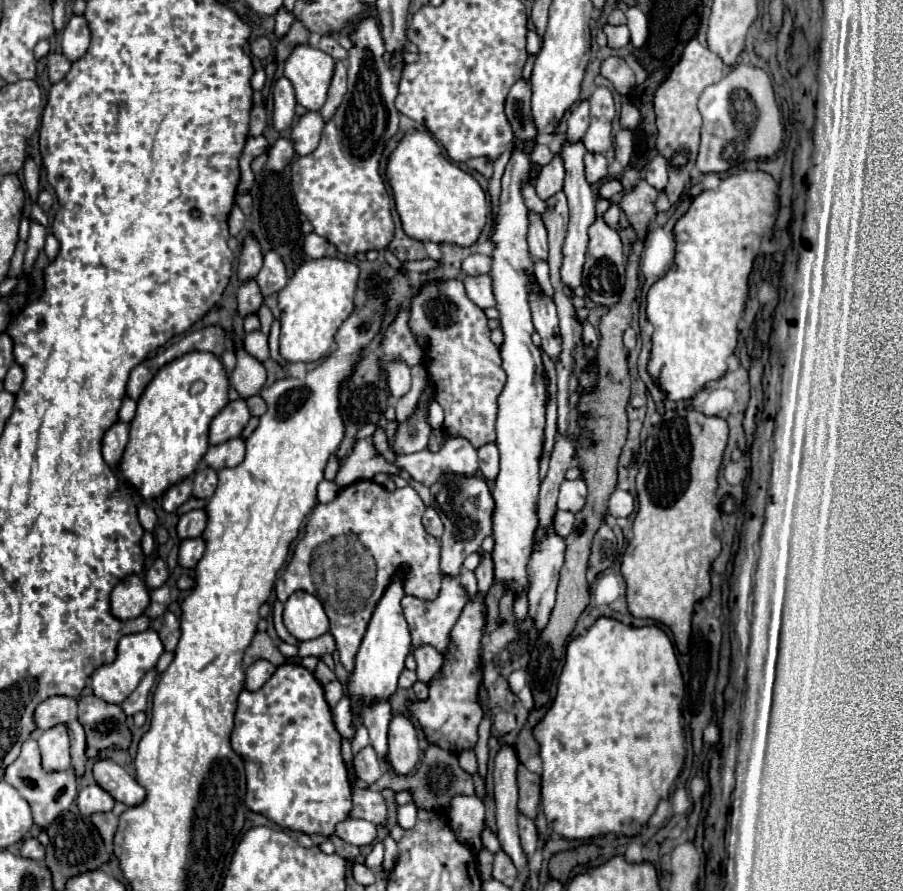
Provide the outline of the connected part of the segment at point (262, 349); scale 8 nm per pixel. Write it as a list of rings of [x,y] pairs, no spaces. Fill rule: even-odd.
[[[250,332],[244,338],[244,348],[258,362],[264,362],[264,360],[270,358],[270,352],[268,352],[268,336],[262,334],[262,332]]]

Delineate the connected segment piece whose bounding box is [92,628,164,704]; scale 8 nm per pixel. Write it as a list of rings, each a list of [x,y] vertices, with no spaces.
[[[148,628],[144,632],[122,636],[122,640],[118,644],[116,660],[112,664],[104,664],[104,666],[96,668],[94,674],[92,674],[92,690],[94,690],[94,694],[98,698],[110,702],[110,704],[122,704],[136,690],[136,686],[140,684],[144,674],[156,666],[162,652],[164,652],[164,646],[162,646],[158,634],[152,628]]]

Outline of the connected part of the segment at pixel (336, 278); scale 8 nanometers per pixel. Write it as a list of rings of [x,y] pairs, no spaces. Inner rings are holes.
[[[320,258],[302,264],[294,276],[288,280],[286,288],[278,292],[278,308],[282,312],[282,332],[280,332],[280,356],[286,362],[316,362],[334,344],[334,334],[338,332],[340,324],[352,314],[354,310],[354,292],[358,286],[358,266],[354,262],[346,262],[340,258]]]

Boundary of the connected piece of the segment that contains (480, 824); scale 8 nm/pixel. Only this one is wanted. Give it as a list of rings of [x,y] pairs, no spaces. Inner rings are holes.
[[[458,794],[448,804],[448,818],[456,838],[478,852],[482,848],[480,832],[484,828],[484,802],[478,796]]]

